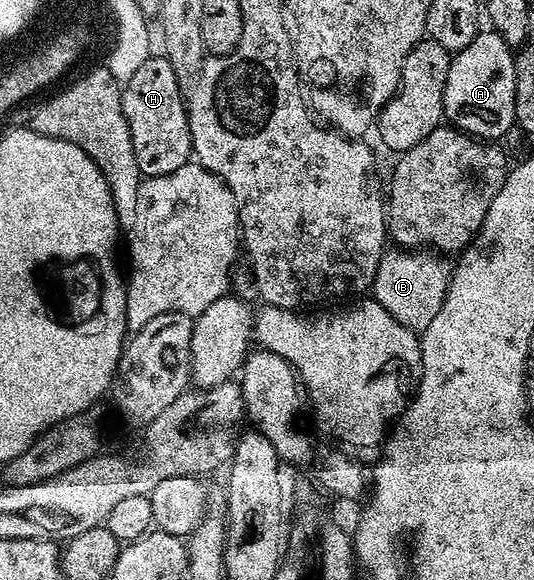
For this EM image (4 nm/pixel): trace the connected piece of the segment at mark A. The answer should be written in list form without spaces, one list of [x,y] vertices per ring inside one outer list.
[[[481,30],[473,38],[473,42],[469,42],[469,46],[465,46],[465,50],[454,53],[451,57],[451,65],[449,66],[449,74],[445,78],[445,98],[443,99],[443,119],[452,128],[460,128],[462,132],[468,132],[471,136],[477,136],[480,140],[488,142],[502,141],[502,136],[506,134],[510,128],[516,127],[515,123],[515,91],[517,90],[517,74],[515,73],[515,52],[507,45],[505,38],[501,38],[493,30]]]

